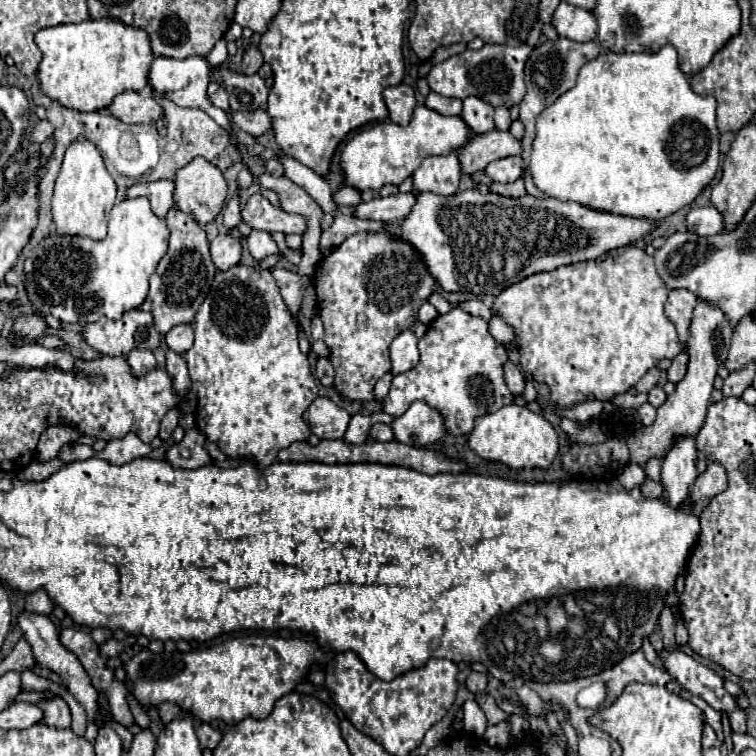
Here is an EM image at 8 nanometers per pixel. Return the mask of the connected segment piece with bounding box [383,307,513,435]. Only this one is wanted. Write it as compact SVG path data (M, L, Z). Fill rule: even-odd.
M459 307L447 315L439 315L419 339L419 353L421 359L413 369L393 377L389 395L383 401L385 413L401 417L411 403L425 401L441 411L451 435L467 435L473 429L475 417L495 413L513 403L513 395L503 379L503 367L509 355L505 347L493 339L487 321L481 317L469 315Z

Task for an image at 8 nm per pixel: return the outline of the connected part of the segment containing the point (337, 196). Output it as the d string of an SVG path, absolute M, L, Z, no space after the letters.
M341 187L337 193L333 193L333 201L337 203L337 207L343 207L343 205L353 207L353 205L357 205L361 201L361 197L359 197L359 191L357 189Z

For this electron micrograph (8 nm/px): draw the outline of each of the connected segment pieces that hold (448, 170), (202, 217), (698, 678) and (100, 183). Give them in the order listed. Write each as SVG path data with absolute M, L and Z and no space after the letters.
M455 151L447 155L431 155L413 173L413 187L419 193L431 191L439 195L453 195L459 187L459 177L461 163Z
M195 157L175 173L173 181L173 201L181 211L193 213L199 225L215 221L227 197L227 183L219 167L203 157Z
M677 649L673 653L663 651L659 657L673 679L677 679L693 695L703 697L715 711L727 715L731 729L735 733L745 733L747 715L735 703L735 699L727 693L727 689L723 687L723 679L719 675L715 675L715 671L701 665L693 657L685 655L681 649Z
M89 139L73 141L67 151L55 181L53 193L53 221L57 225L57 233L65 235L83 235L93 239L103 239L107 233L109 211L115 205L115 179L105 167L105 161L97 147Z

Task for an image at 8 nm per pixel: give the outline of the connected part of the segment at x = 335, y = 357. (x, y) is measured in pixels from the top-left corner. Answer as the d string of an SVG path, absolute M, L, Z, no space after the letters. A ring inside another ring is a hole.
M355 233L349 235L337 249L333 249L317 263L313 283L317 291L319 317L325 325L323 341L329 349L329 361L335 367L333 387L347 401L373 401L375 383L391 369L389 345L399 333L403 333L415 323L419 307L435 289L433 277L429 277L425 263L421 261L421 257L417 257L417 253L413 253L413 249L409 249L409 245L393 241L387 233Z

